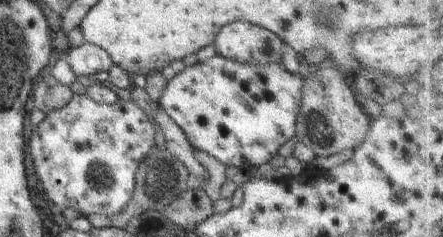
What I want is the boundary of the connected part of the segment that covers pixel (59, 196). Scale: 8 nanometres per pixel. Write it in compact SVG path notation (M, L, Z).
M76 94L68 105L49 112L38 127L33 127L30 155L36 176L58 209L111 218L132 200L136 169L155 147L156 131L142 109L127 95L120 95L114 105L100 105Z

